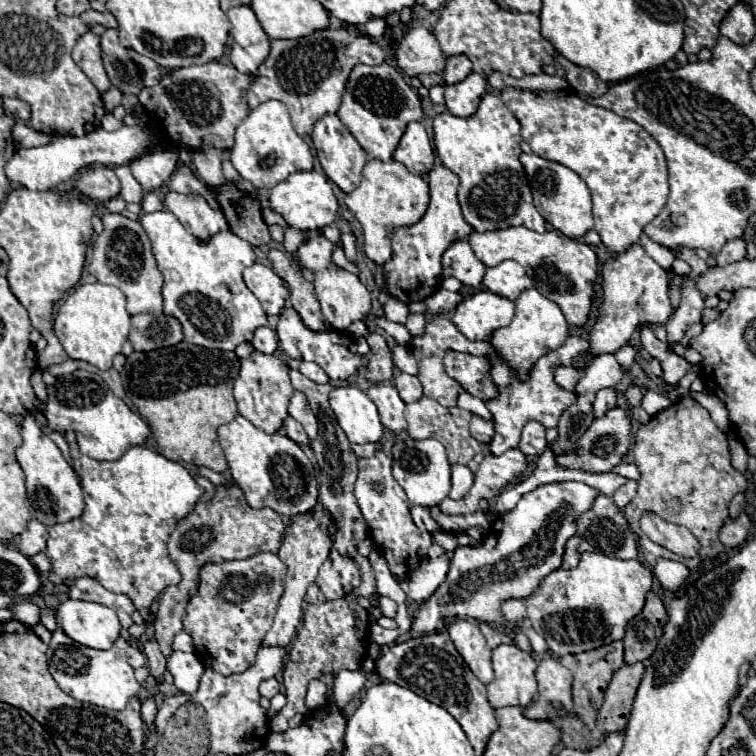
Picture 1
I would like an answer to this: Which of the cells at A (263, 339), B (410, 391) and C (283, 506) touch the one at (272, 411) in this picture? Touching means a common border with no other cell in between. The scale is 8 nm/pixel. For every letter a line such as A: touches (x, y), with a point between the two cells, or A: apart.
A: touches (265, 353)
B: apart
C: touches (256, 426)

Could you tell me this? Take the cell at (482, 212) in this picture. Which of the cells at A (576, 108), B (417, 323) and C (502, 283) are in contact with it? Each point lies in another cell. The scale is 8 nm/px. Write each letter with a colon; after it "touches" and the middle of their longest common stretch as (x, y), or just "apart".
A: touches (512, 115)
B: apart
C: apart

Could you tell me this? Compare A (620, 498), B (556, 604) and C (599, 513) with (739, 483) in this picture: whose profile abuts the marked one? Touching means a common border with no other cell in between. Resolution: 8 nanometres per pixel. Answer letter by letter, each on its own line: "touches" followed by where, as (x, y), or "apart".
A: touches (634, 496)
B: touches (645, 564)
C: touches (632, 531)

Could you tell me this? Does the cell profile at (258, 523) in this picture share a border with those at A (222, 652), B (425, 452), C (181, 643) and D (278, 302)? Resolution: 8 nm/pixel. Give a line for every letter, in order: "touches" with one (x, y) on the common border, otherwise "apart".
A: touches (217, 562)
B: apart
C: touches (173, 638)
D: apart

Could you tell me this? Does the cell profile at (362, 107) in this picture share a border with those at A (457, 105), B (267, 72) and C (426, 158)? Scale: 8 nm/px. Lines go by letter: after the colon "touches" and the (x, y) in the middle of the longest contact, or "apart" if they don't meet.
A: apart
B: touches (348, 78)
C: touches (402, 135)

